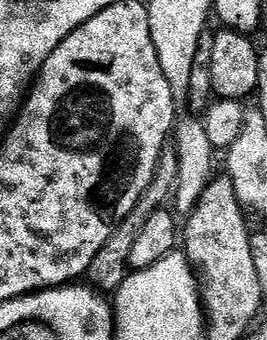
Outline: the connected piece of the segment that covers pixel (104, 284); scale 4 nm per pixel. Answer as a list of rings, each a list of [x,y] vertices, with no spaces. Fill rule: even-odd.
[[[165,148],[158,159],[158,167],[150,187],[146,187],[146,191],[142,195],[142,199],[138,199],[134,211],[130,211],[130,215],[117,227],[114,235],[110,235],[110,239],[106,239],[106,247],[102,247],[102,251],[98,251],[98,255],[94,255],[94,263],[90,263],[86,274],[87,284],[91,288],[105,295],[112,295],[122,287],[122,283],[128,278],[130,272],[130,250],[137,242],[138,235],[142,235],[142,227],[146,227],[146,222],[150,219],[150,215],[154,215],[154,211],[163,209],[169,204],[170,198],[175,194],[179,184],[180,156],[175,148]]]

